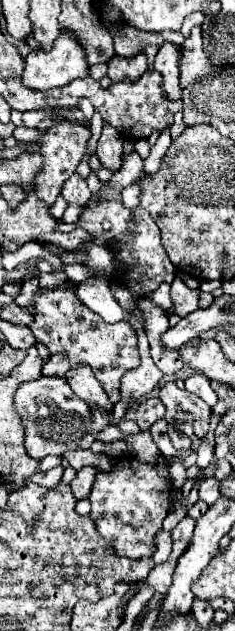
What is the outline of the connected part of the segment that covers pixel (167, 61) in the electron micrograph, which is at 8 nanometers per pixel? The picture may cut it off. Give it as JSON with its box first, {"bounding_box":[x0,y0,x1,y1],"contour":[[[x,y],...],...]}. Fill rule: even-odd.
{"bounding_box":[154,42,180,101],"contour":[[[164,42],[154,60],[154,70],[160,72],[164,78],[166,94],[170,92],[176,94],[174,98],[170,98],[172,101],[180,100],[178,60],[180,60],[180,46],[176,46],[174,42]]]}

